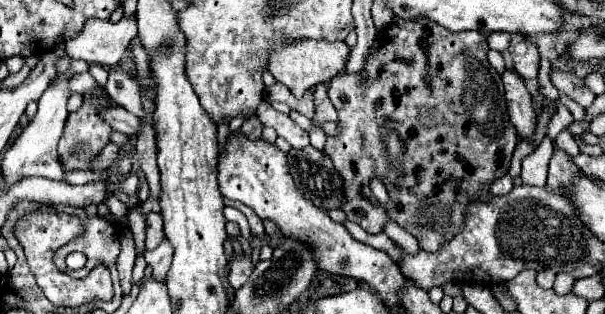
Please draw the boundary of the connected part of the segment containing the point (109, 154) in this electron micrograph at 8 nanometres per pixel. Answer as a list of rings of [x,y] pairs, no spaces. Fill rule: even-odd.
[[[108,144],[108,146],[102,150],[102,154],[90,164],[90,170],[112,168],[114,162],[118,160],[118,156],[120,156],[120,146],[116,146],[116,144]]]

